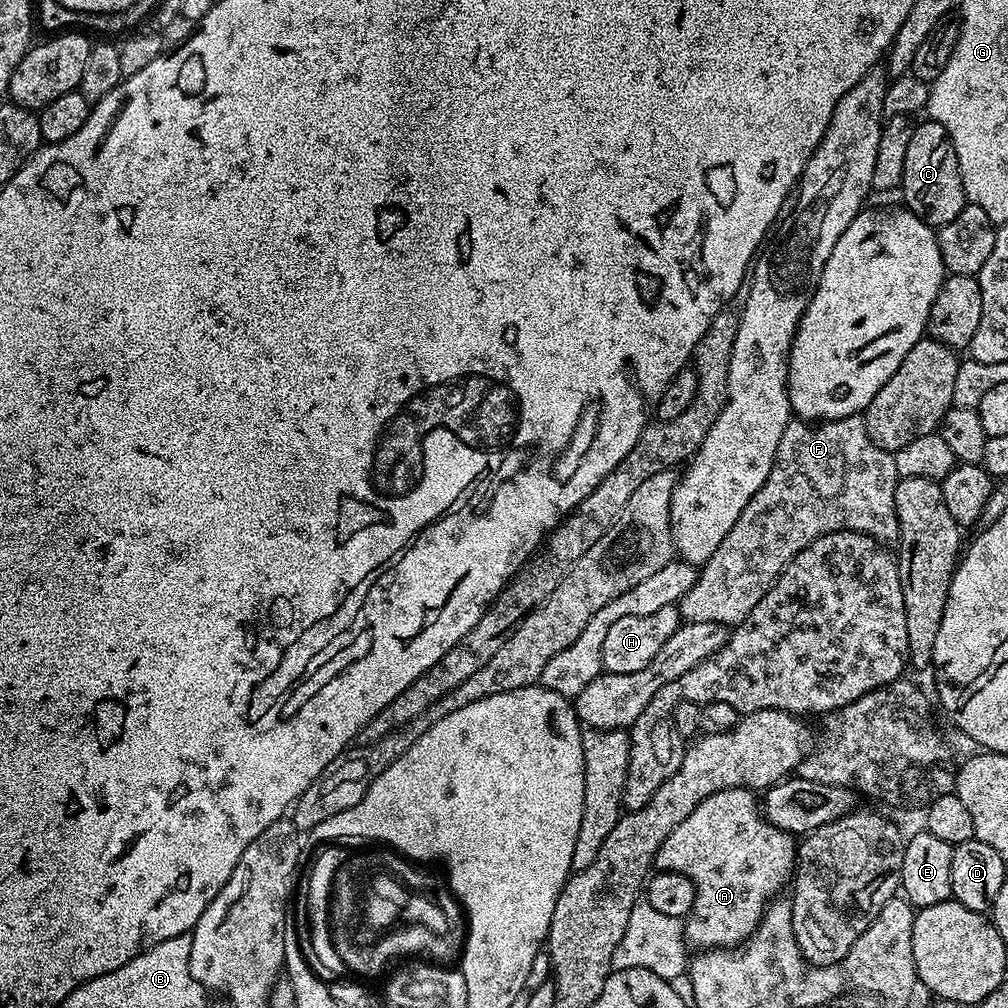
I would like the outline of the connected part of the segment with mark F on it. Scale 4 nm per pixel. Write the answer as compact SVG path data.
M863 415L847 416L841 420L826 420L823 422L789 423L788 428L782 434L782 442L778 442L774 466L770 470L766 482L762 482L762 490L758 490L758 494L754 494L754 498L750 498L750 502L746 502L746 510L742 510L742 514L738 514L738 522L734 522L730 534L726 534L726 538L722 538L718 550L714 550L712 557L699 569L694 586L690 586L690 590L686 590L686 594L680 599L678 607L681 617L687 622L718 622L729 626L741 624L752 613L754 606L758 606L758 602L762 602L762 598L774 586L774 582L780 577L786 565L803 548L810 546L810 542L817 540L819 536L825 536L831 532L861 532L881 542L899 541L900 527L898 526L898 514L894 506L894 490L896 489L897 479L895 455L885 450L885 448L879 448L868 437Z

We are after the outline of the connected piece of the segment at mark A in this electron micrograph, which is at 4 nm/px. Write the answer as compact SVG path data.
M731 788L710 794L674 830L670 838L658 846L654 864L661 872L681 872L696 887L692 911L684 920L684 939L696 950L727 948L741 945L760 925L764 909L781 895L780 887L787 885L794 875L796 850L794 836L776 828L761 811L762 804L751 788Z

